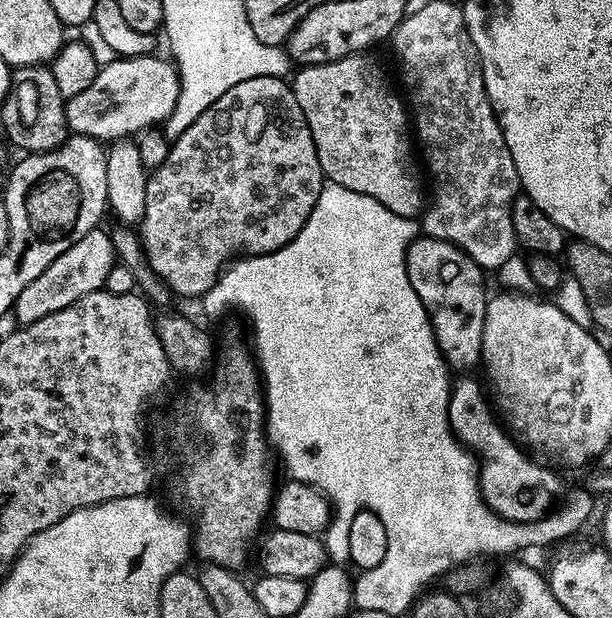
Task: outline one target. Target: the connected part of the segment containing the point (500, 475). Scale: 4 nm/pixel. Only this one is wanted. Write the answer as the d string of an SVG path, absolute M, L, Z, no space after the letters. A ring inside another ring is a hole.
M460 380L457 384L455 381L451 385L448 393L448 424L452 428L452 434L476 457L480 493L492 511L514 524L543 521L544 517L553 511L557 503L555 500L560 496L560 476L556 473L559 471L545 466L529 455L501 427L482 384L481 388L476 380Z

